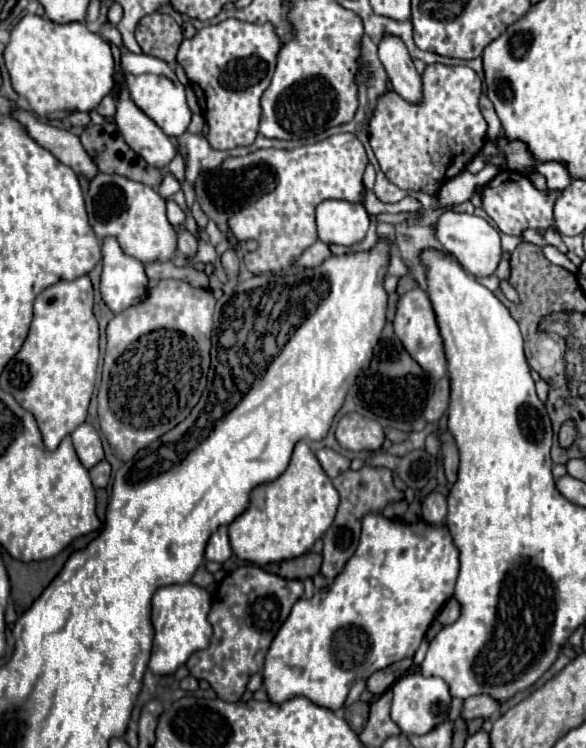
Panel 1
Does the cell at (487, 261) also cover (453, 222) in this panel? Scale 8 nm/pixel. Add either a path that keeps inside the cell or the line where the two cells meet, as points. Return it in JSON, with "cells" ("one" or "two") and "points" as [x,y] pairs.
{"cells":"one","points":[[474,240]]}

